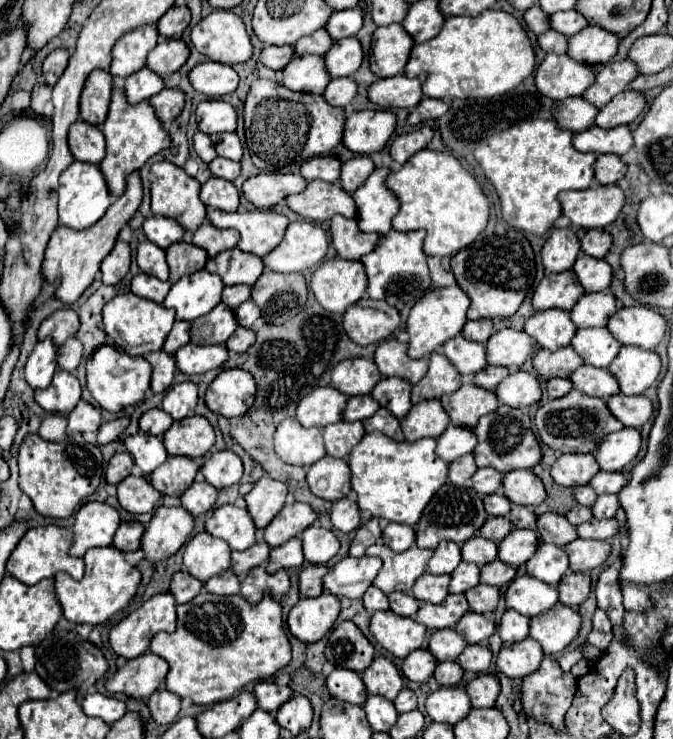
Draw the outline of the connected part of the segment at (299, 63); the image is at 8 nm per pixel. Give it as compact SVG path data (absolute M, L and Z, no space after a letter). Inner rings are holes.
M316 55L294 57L282 71L284 71L282 83L288 89L302 91L302 93L314 93L314 95L322 95L326 85L332 79L326 69L324 57L316 57Z

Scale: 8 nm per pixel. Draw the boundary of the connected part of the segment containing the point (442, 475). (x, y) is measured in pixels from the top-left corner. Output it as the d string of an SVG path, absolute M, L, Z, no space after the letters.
M380 431L366 435L350 453L352 491L362 513L384 517L394 523L416 525L434 493L446 483L448 463L436 457L436 439L424 437L416 443L394 441Z

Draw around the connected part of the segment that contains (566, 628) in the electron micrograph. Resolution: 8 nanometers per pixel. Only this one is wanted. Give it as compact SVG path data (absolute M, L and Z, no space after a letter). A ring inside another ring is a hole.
M556 603L548 613L530 619L530 637L542 645L546 655L562 653L576 637L582 625L582 617L576 609Z

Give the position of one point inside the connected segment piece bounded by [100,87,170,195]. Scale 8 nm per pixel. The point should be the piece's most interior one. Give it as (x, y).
(133, 133)

